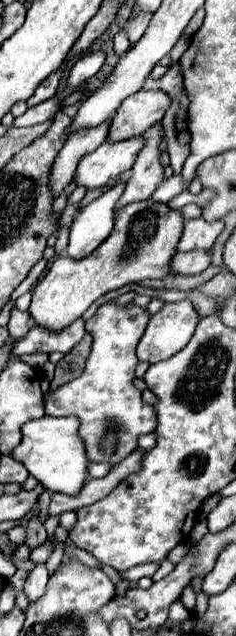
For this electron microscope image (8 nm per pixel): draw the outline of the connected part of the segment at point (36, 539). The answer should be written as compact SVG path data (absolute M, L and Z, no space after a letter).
M34 516L30 522L24 522L24 526L28 528L28 540L26 540L26 544L30 546L30 550L34 550L36 546L40 546L40 544L46 542L46 530L44 530L44 526L38 522L36 516Z

